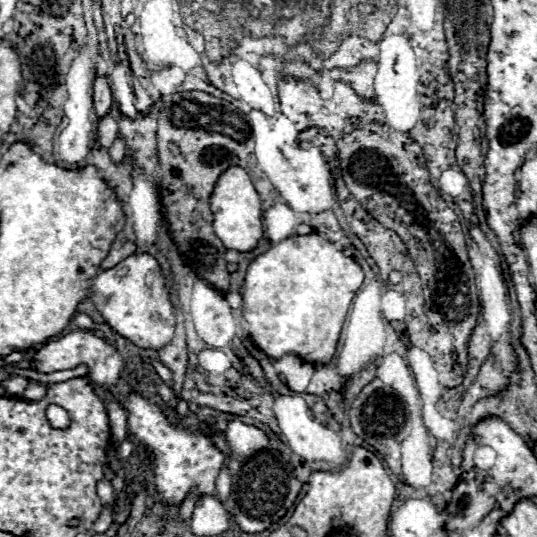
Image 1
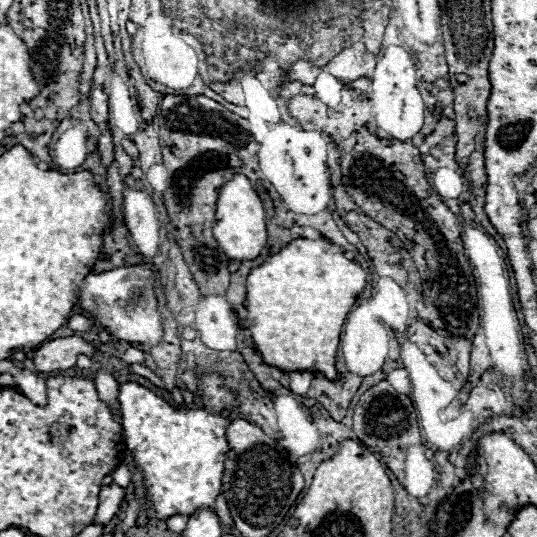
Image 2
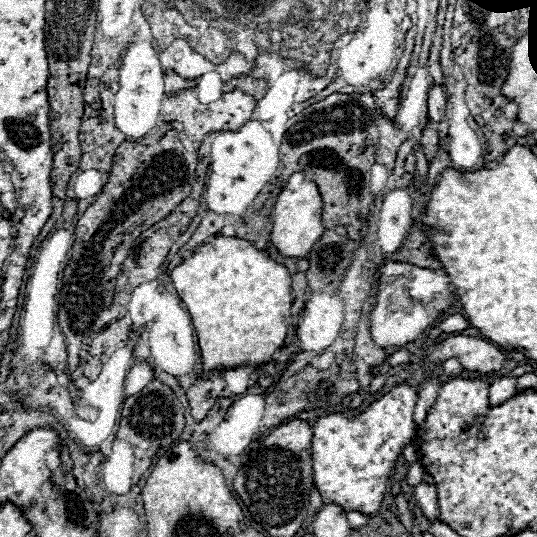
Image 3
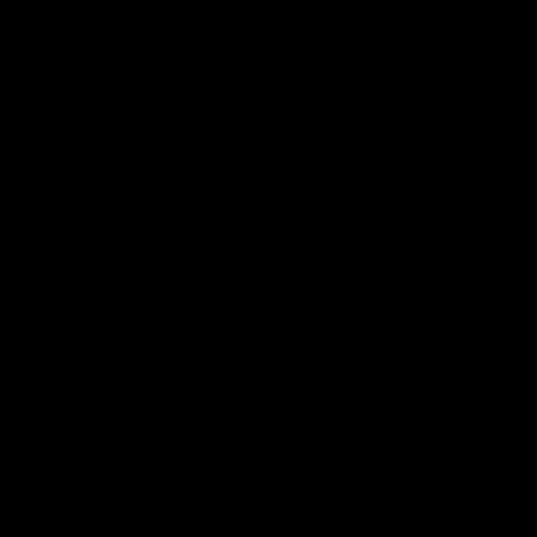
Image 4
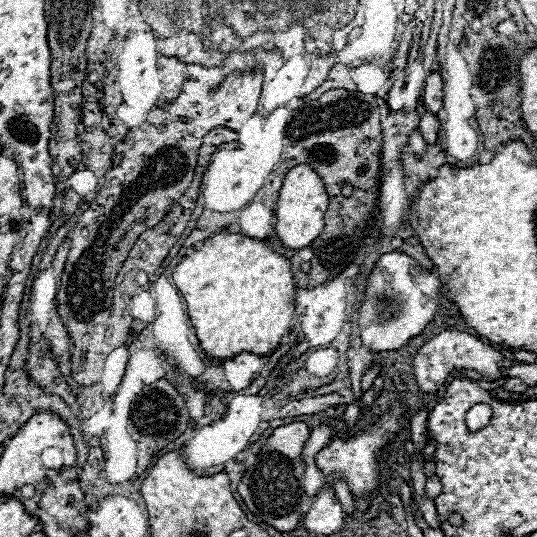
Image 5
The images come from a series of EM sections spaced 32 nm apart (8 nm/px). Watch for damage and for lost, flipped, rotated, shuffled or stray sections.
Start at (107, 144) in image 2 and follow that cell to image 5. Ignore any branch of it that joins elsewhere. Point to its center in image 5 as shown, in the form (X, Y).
(428, 123)

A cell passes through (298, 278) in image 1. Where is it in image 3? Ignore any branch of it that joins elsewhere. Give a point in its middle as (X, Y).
(240, 301)

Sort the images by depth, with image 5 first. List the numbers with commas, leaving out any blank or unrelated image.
5, 1, 3, 2

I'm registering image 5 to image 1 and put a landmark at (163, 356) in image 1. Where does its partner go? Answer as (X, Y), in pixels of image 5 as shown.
(373, 356)

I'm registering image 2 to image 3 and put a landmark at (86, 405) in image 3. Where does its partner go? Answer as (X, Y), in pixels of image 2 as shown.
(450, 405)

